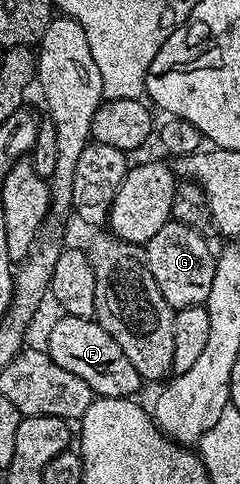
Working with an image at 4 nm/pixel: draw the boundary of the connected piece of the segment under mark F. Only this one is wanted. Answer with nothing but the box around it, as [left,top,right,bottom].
[45,315,141,398]

